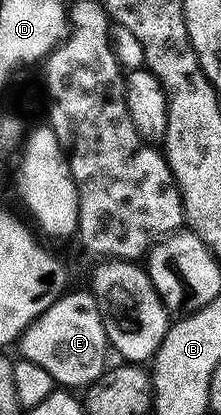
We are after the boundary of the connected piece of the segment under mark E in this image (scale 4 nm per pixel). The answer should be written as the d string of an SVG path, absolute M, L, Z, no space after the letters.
M90 290L64 292L37 317L19 336L18 356L37 363L47 371L58 386L65 389L83 389L95 382L107 369L105 351L109 346L99 305Z

